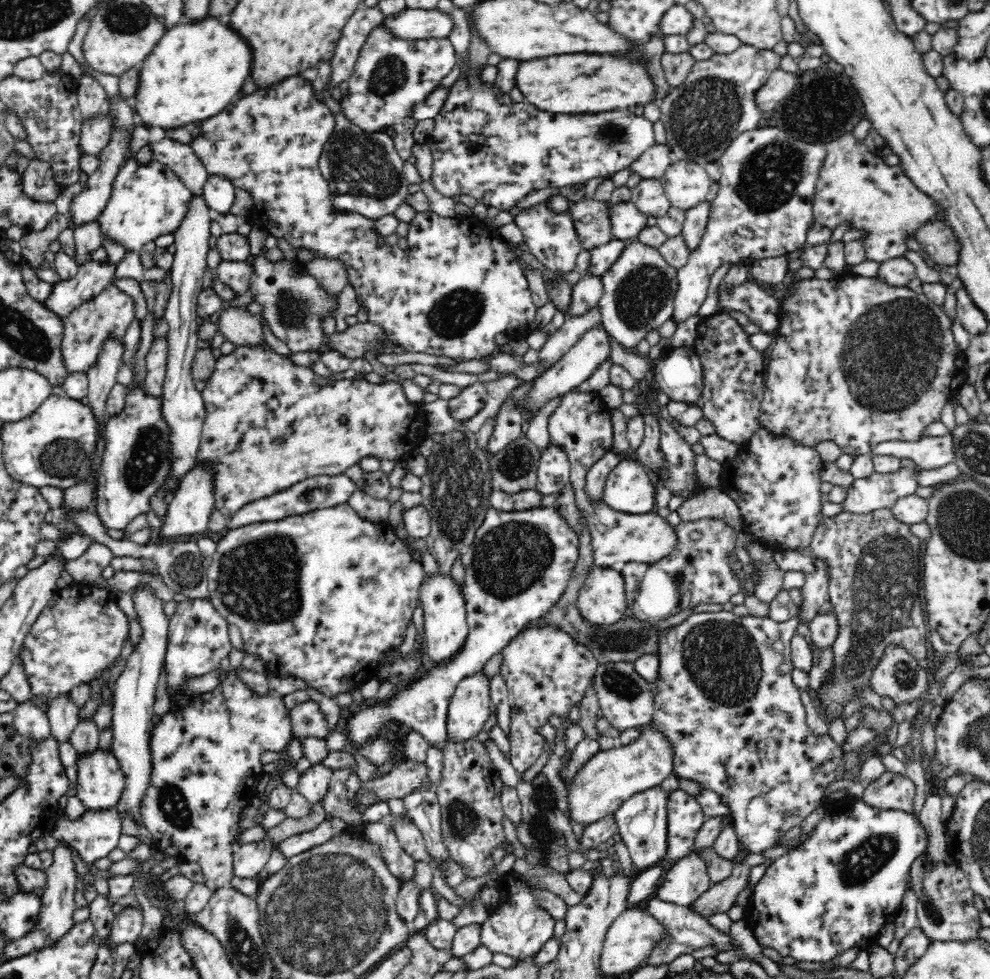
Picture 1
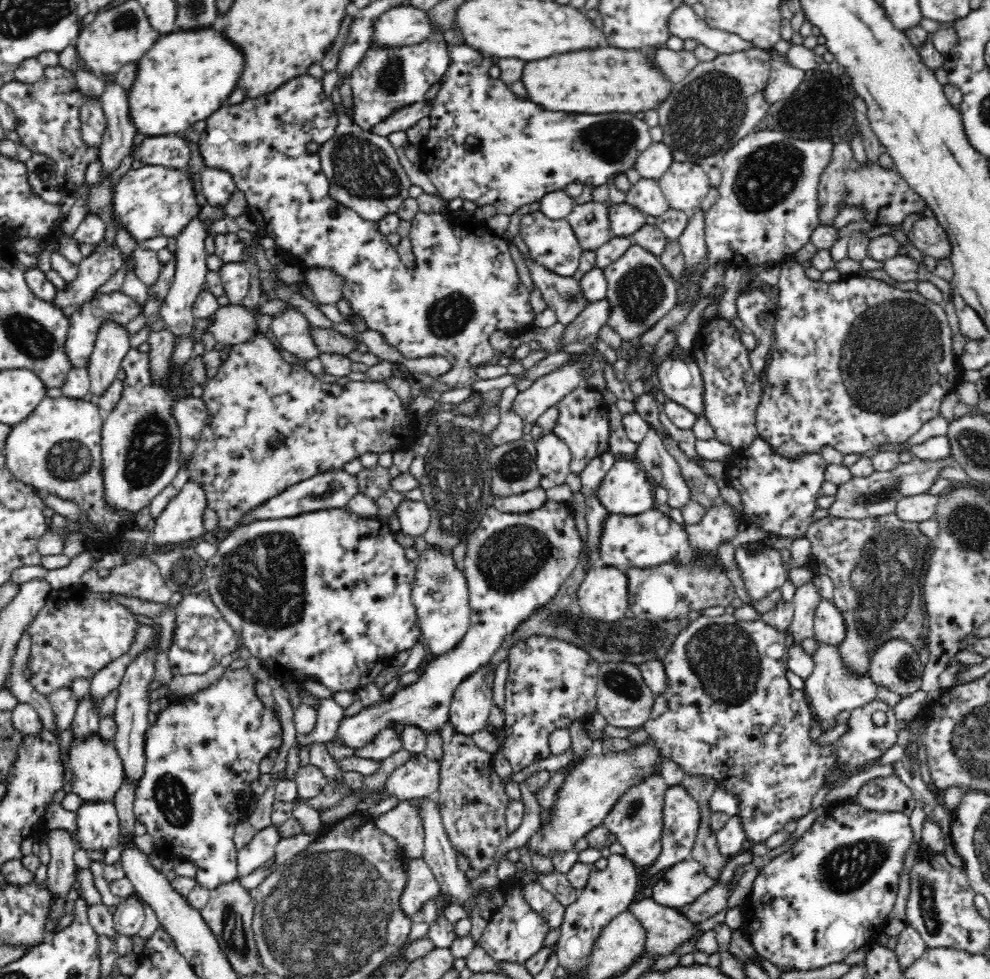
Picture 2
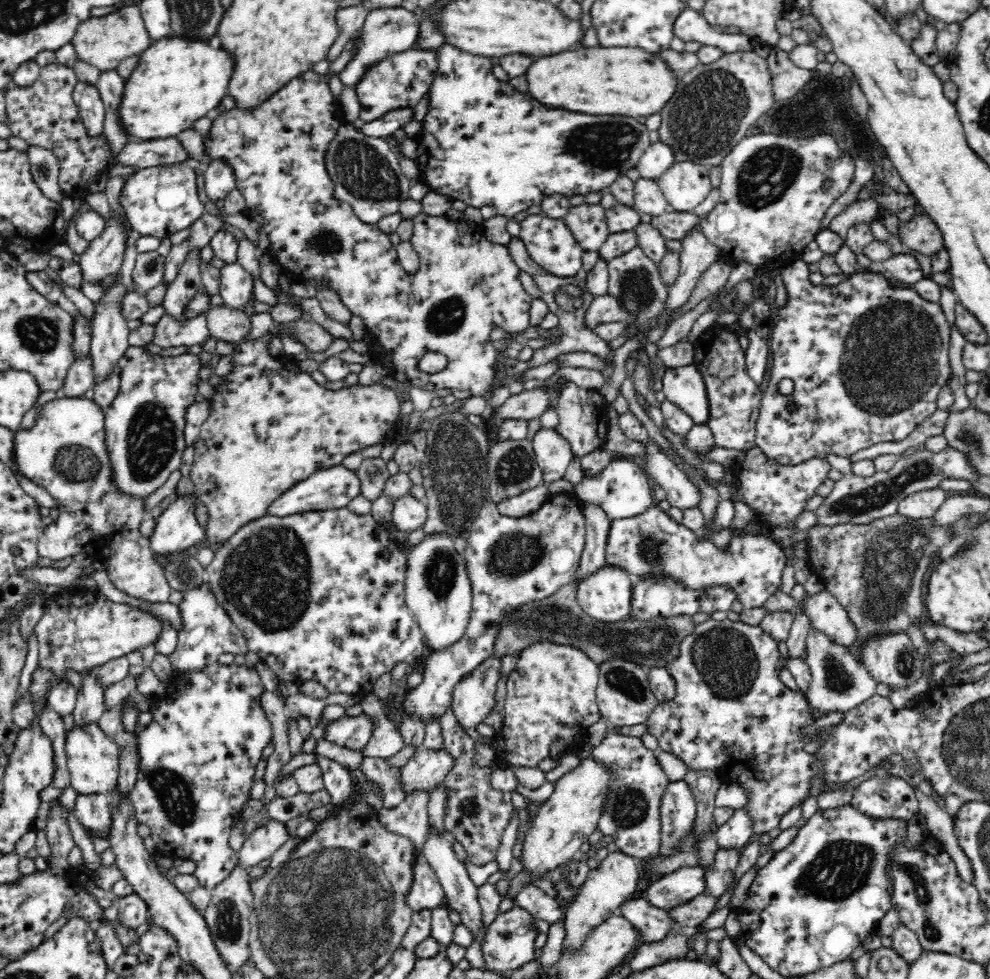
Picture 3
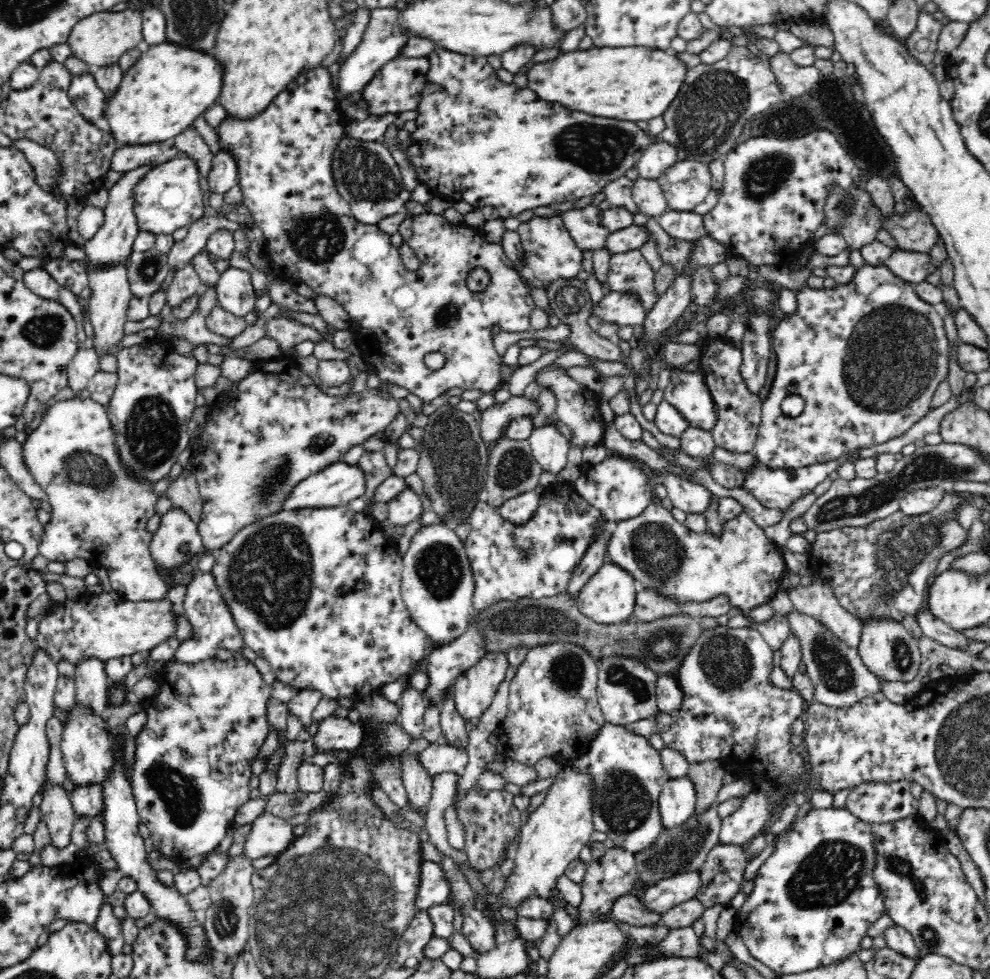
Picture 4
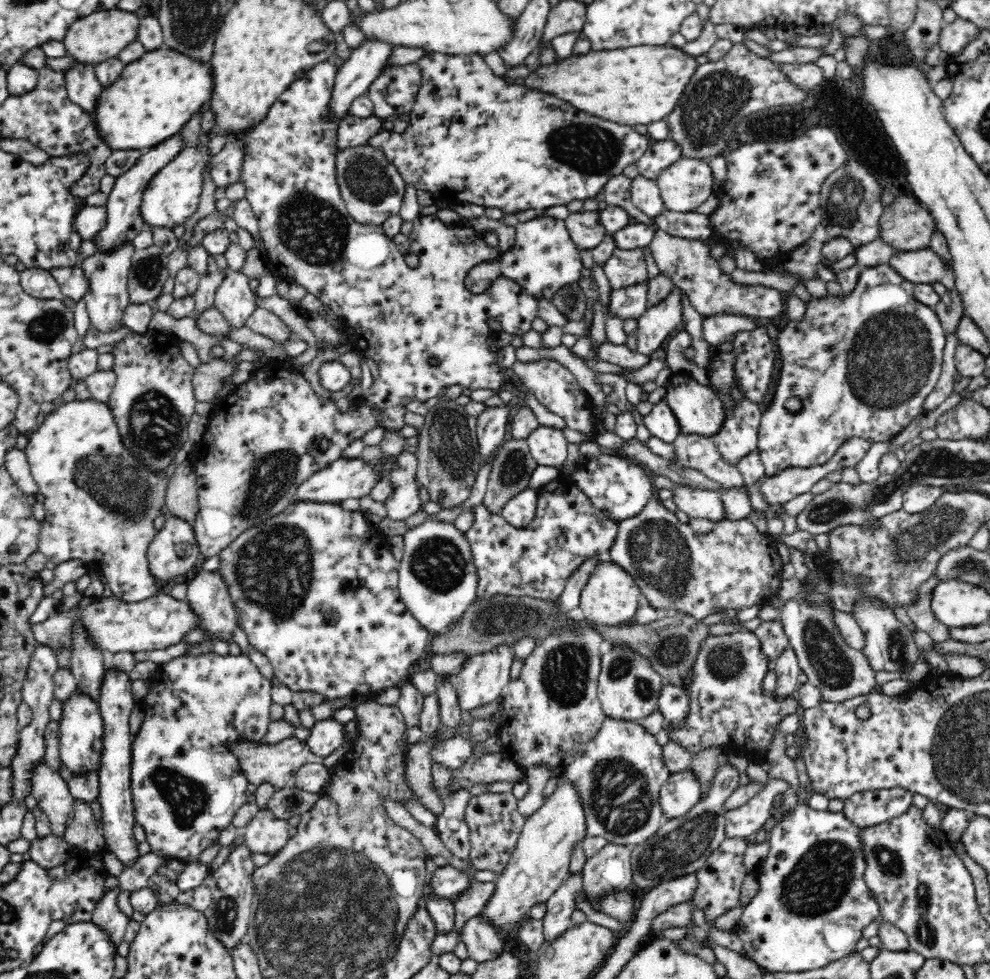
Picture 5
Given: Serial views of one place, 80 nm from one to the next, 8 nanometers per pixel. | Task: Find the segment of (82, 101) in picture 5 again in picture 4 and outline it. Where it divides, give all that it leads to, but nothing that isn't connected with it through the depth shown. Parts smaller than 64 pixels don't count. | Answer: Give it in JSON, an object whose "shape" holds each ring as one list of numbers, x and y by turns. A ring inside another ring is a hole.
{"shape":[[89,72,74,74,68,86,68,97,86,120,101,124,106,100,102,89]]}

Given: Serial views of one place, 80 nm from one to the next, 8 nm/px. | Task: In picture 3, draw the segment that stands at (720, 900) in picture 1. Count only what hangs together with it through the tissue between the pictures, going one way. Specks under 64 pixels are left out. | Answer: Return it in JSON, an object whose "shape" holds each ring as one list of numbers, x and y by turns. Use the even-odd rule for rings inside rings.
{"shape":[[700,894,689,902,670,910,669,914,676,926,689,930,704,923,705,919,714,913,716,902,716,898]]}

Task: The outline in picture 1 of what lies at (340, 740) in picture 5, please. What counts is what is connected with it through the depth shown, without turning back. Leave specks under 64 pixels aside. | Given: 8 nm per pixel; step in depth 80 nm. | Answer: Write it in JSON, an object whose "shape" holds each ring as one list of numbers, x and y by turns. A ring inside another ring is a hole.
{"shape":[[540,506,520,512,502,512,490,507,477,528,472,546,461,552,465,576,462,590,467,610,469,632,462,648,452,658,434,663,420,680,415,680,404,689,395,692,383,702,368,703,359,707,342,723,343,731,350,742,361,747,365,742,384,732,386,722,401,722,411,730,418,730,432,745,443,748,446,744,447,718,450,699,456,686,483,666,494,656,503,652,508,643,524,631,525,625,534,623,542,614,546,614,552,605,558,602,568,584,579,557,579,536,568,525,568,521,553,506]]}

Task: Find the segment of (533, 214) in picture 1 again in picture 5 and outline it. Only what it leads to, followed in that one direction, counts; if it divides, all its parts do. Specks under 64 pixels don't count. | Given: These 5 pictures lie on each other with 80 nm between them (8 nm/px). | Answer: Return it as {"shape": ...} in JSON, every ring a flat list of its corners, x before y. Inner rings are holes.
{"shape":[[536,216,525,222,517,221,515,227,514,244,508,250,500,251,498,260,488,260,477,264,465,278,465,285,470,292,480,293,498,277,506,277,516,281,528,295,532,295,538,302,546,299,553,302,553,296,564,287,578,283,582,277,582,262,580,249,570,238,565,221,547,216]]}

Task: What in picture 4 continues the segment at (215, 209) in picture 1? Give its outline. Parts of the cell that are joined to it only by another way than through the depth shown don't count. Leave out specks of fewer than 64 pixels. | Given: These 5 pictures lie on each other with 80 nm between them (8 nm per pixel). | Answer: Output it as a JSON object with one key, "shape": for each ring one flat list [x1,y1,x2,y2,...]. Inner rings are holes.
{"shape":[[222,148,213,156,213,163,208,174,208,184,216,194,225,194,239,184,238,167,235,156,229,150]]}

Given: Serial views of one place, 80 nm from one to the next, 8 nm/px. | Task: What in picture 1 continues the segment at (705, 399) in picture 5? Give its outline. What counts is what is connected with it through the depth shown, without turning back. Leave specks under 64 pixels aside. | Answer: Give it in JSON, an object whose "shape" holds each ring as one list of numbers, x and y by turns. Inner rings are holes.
{"shape":[[673,348,659,356,654,380,670,401,700,406,703,370,698,355,688,348]]}

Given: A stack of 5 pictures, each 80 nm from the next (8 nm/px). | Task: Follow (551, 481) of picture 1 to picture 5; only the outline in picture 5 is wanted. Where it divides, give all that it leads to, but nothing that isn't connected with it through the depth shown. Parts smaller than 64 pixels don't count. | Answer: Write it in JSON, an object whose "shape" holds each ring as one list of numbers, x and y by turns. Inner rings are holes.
{"shape":[[540,426,525,440,538,465,558,467,566,462,569,442,563,430]]}

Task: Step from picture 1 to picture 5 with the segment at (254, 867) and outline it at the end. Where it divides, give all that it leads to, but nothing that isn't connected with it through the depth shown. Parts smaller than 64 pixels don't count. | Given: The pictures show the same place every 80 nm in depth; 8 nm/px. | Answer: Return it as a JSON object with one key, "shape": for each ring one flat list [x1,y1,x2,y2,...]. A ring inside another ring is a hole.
{"shape":[[264,808,256,812,245,826,244,842,251,852,273,856,289,841,290,824]]}

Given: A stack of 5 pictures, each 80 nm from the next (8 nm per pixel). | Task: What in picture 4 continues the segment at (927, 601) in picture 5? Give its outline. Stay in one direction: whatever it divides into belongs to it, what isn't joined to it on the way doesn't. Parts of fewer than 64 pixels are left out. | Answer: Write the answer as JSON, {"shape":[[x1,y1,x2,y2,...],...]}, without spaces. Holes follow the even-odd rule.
{"shape":[[925,603,916,614,914,614,916,621,918,622,924,636,936,640,944,646,950,646,950,648,966,648,966,644,971,640,960,633,959,630,954,630,951,626,948,626,944,621,937,619,927,607]]}

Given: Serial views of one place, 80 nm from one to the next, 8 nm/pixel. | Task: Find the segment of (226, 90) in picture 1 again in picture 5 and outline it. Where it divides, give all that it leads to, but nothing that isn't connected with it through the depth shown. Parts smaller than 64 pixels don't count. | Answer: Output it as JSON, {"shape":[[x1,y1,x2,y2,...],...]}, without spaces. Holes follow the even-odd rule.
{"shape":[[162,48,146,52,139,60,125,66,120,78,104,86,92,123,102,141,113,151,142,151,178,134,188,118,212,96,211,70,184,54]]}

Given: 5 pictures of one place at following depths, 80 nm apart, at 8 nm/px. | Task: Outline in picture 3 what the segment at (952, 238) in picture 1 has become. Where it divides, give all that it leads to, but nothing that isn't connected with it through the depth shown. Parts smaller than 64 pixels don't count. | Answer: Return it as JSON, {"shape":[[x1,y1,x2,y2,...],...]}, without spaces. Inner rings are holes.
{"shape":[[915,213,907,221,898,220,897,236,905,251,915,250,930,255,944,247,944,239,936,223,926,213]]}

